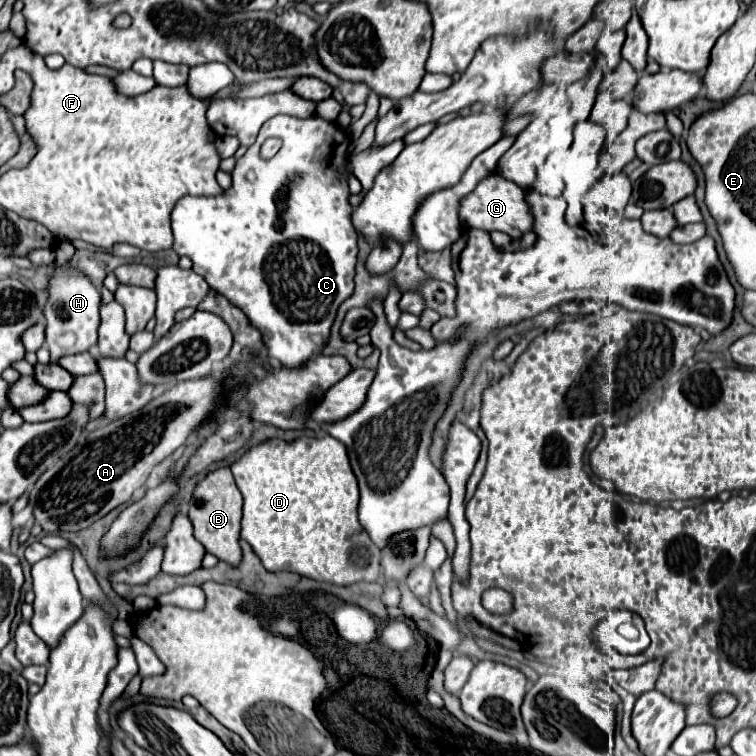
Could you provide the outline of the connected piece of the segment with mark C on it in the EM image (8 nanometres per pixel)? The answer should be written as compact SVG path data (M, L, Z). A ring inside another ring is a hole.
M275 116L275 118L271 118L269 122L263 124L263 128L257 136L257 144L253 144L249 148L249 152L259 150L261 144L271 136L277 136L277 138L283 140L281 150L271 160L263 160L263 170L261 170L261 158L245 154L237 160L237 168L233 170L233 176L239 176L241 180L233 182L233 186L229 190L225 190L225 194L213 196L213 198L185 196L175 204L175 208L171 212L171 228L173 228L173 236L175 236L173 250L177 252L177 256L189 256L193 260L193 272L203 276L205 282L209 284L209 288L227 296L237 308L241 308L247 314L251 324L261 330L263 340L269 348L269 356L277 358L285 368L301 368L303 364L307 364L315 354L319 354L325 348L325 344L331 336L331 326L335 322L337 308L341 306L343 300L347 300L353 294L353 278L355 278L355 264L357 264L359 248L357 248L357 232L351 224L353 206L349 204L351 192L349 192L349 184L347 184L347 174L341 172L341 168L349 166L349 160L347 160L347 156L343 156L343 162L337 162L337 164L333 162L333 158L335 158L335 134L337 134L335 122L329 122L321 116L313 116L313 118Z

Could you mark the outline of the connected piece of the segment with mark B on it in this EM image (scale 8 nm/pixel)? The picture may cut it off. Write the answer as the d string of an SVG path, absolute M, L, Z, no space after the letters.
M221 468L221 470L207 474L197 484L193 500L189 504L189 518L195 528L195 538L205 546L207 552L221 558L221 562L227 562L233 566L241 564L241 546L239 546L241 512L243 512L241 492L237 490L229 468Z

